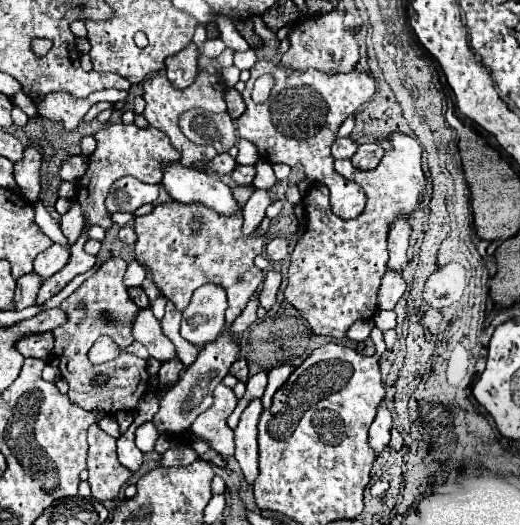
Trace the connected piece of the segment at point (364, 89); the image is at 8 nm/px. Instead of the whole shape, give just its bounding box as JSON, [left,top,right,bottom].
[236,61,376,219]

